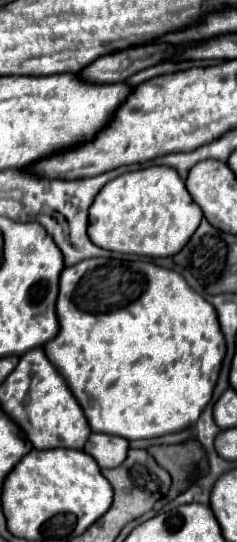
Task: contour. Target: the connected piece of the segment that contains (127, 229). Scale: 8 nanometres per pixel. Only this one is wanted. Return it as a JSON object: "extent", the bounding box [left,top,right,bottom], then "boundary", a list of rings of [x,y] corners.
{"extent":[88,165,202,257],"boundary":[[[154,165],[124,173],[106,183],[90,207],[88,235],[108,251],[146,257],[176,255],[202,221],[202,211],[190,197],[184,181],[172,167]]]}

